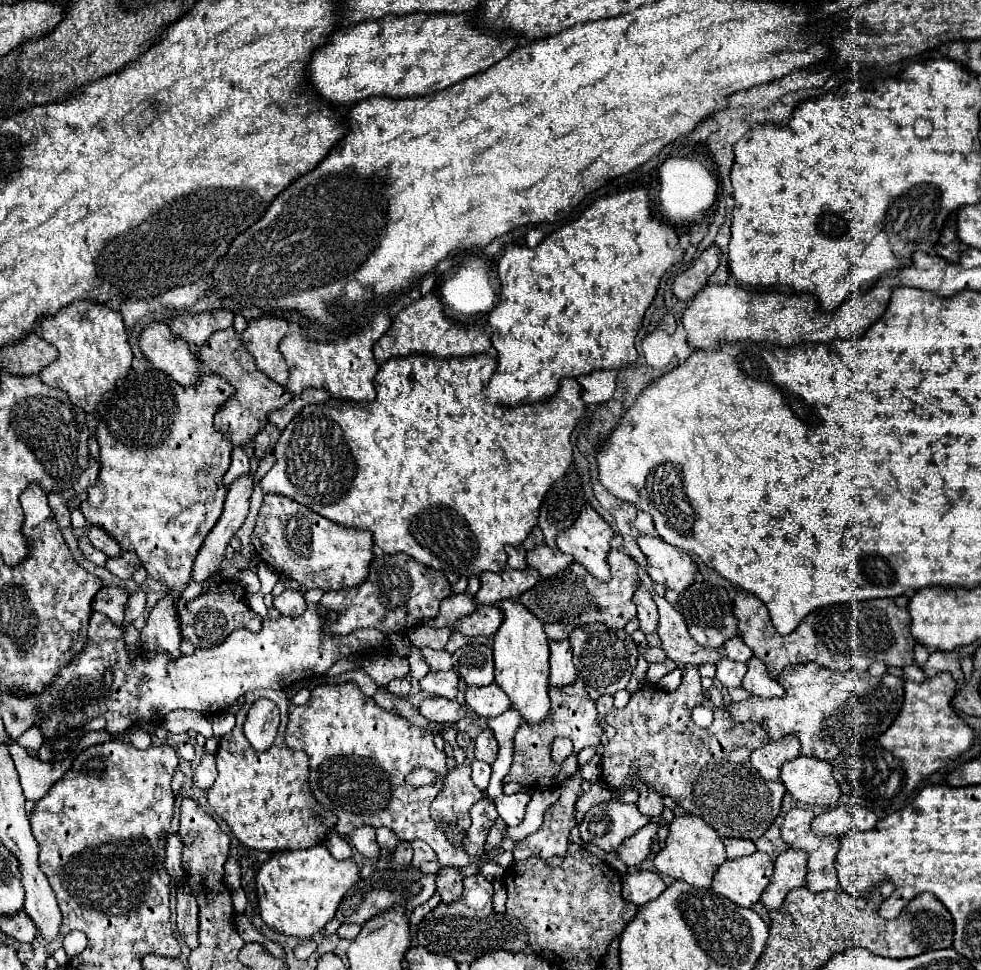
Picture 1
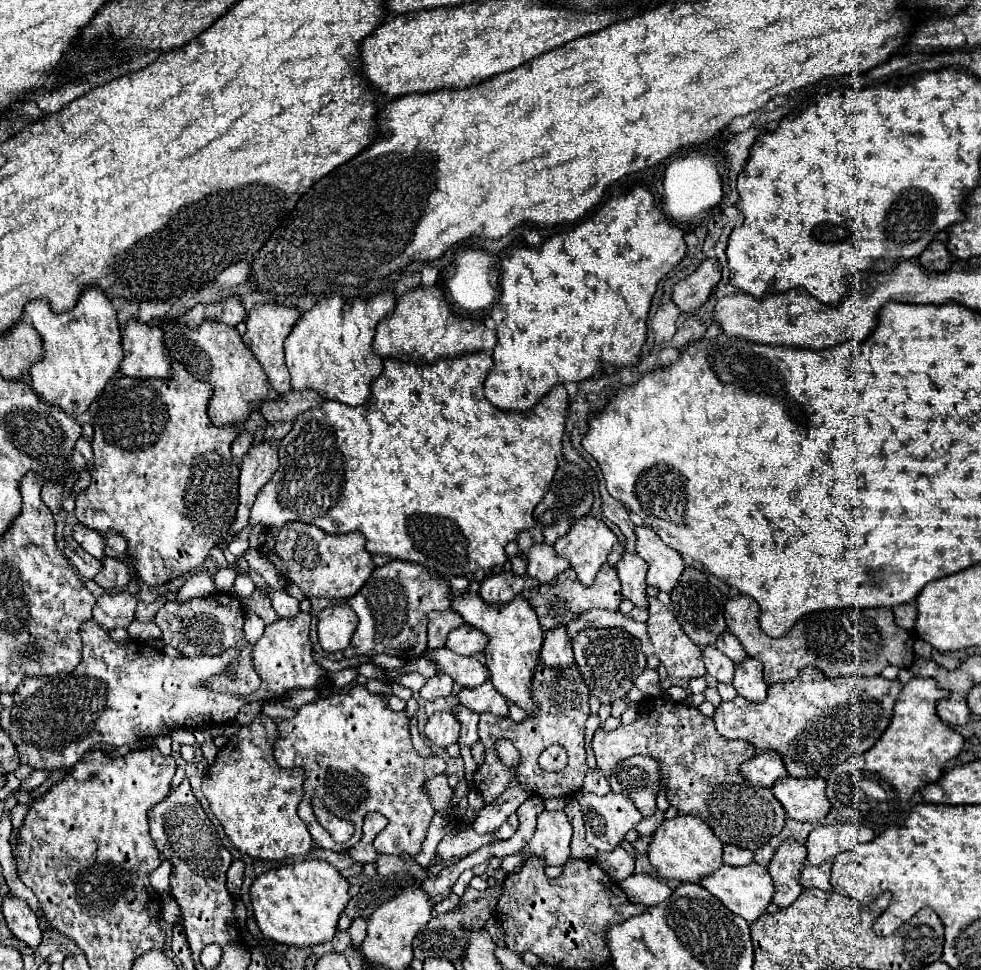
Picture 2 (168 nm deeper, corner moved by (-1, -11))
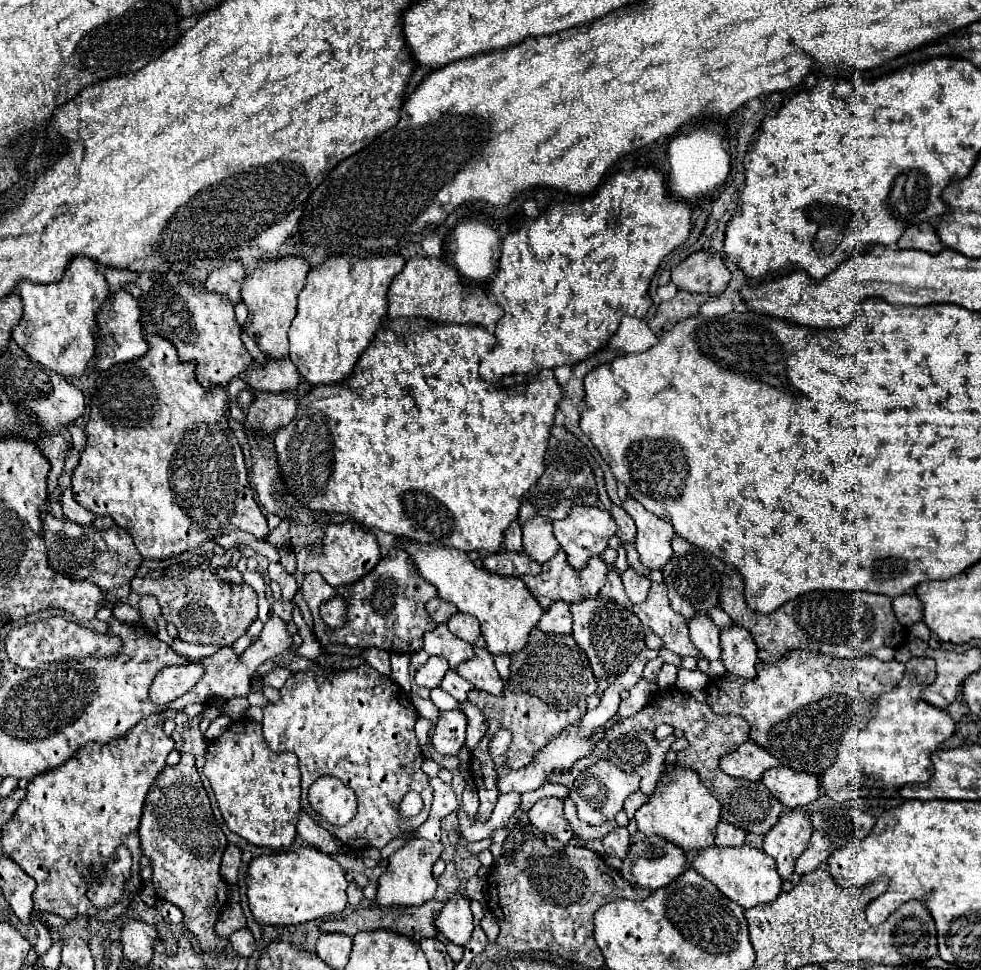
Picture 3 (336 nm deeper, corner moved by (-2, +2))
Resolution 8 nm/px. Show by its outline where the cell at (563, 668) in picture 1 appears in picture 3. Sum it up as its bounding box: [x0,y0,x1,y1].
[538,601,572,633]

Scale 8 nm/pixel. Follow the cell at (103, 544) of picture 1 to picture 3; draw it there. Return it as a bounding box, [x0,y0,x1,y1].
[60,489,94,525]

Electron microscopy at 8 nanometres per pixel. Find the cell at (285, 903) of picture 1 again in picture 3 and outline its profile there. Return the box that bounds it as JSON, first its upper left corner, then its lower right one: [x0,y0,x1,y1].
[246,845,348,925]

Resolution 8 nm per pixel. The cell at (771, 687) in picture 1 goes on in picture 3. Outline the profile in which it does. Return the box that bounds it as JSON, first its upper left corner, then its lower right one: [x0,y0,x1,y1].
[720,625,758,679]

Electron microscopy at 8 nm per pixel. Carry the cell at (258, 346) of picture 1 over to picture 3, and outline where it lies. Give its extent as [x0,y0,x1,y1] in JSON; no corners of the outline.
[240,255,308,359]

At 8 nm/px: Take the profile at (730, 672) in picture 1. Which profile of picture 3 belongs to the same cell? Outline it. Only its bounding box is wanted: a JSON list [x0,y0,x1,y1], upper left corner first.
[688,615,720,661]

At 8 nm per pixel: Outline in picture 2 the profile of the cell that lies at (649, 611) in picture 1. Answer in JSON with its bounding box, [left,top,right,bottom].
[617,550,647,608]

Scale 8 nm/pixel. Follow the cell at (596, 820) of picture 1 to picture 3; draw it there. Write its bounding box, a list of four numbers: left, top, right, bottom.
[570,757,638,825]

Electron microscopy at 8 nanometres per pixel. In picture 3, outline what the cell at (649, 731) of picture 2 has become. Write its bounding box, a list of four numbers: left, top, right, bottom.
[604,689,782,833]

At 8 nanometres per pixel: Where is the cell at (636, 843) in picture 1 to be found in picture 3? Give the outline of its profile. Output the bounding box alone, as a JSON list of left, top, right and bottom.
[602,825,630,859]

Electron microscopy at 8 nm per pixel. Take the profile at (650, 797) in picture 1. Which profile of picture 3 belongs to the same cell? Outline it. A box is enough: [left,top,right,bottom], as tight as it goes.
[608,729,676,795]

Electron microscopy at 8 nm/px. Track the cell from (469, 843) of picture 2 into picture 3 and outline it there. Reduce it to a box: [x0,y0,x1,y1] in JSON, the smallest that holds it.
[378,839,442,907]

